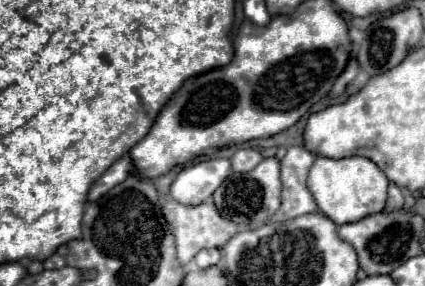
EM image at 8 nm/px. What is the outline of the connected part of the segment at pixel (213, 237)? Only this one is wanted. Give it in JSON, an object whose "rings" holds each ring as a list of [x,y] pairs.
{"rings":[[[172,199],[162,207],[164,215],[166,215],[166,221],[174,227],[176,231],[176,243],[178,243],[178,259],[182,265],[188,265],[194,255],[200,251],[200,249],[210,249],[210,247],[222,247],[236,231],[240,231],[242,227],[234,227],[234,223],[222,219],[214,207],[212,201],[206,201],[198,207],[186,207],[186,205],[180,205],[180,203],[174,203]]]}

